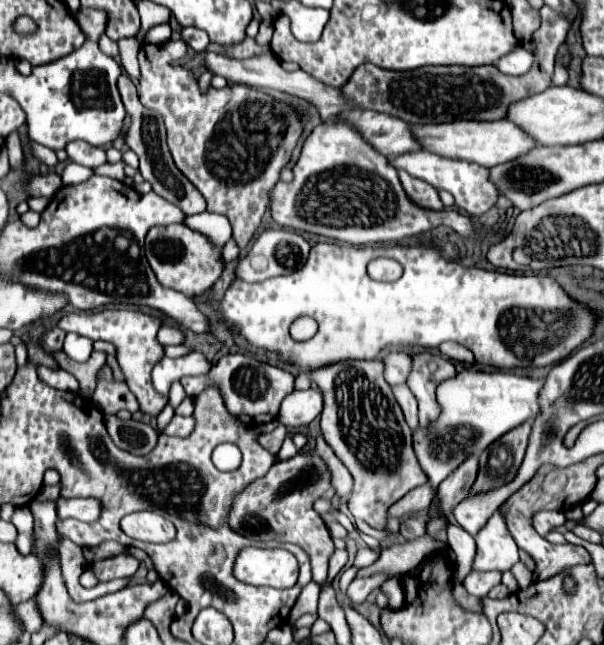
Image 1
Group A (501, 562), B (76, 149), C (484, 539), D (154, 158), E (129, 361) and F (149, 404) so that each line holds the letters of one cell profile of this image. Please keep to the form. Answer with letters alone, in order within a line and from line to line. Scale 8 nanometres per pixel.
A C
B
D
E F

